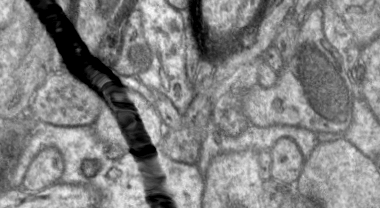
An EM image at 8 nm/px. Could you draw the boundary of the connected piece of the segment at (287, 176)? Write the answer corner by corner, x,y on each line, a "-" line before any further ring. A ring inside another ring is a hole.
282,137
276,141
270,152
272,178
288,185
294,185
305,163
303,154
296,142
289,137

